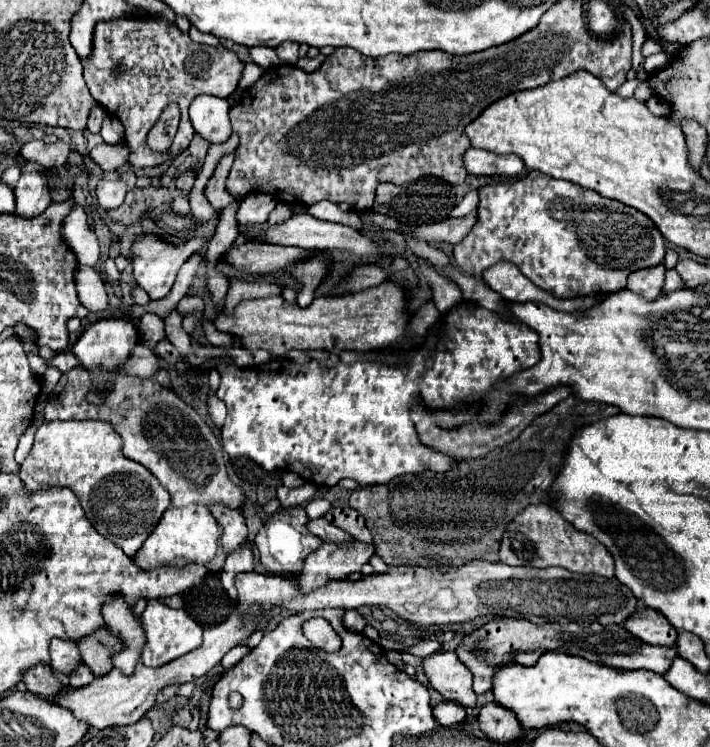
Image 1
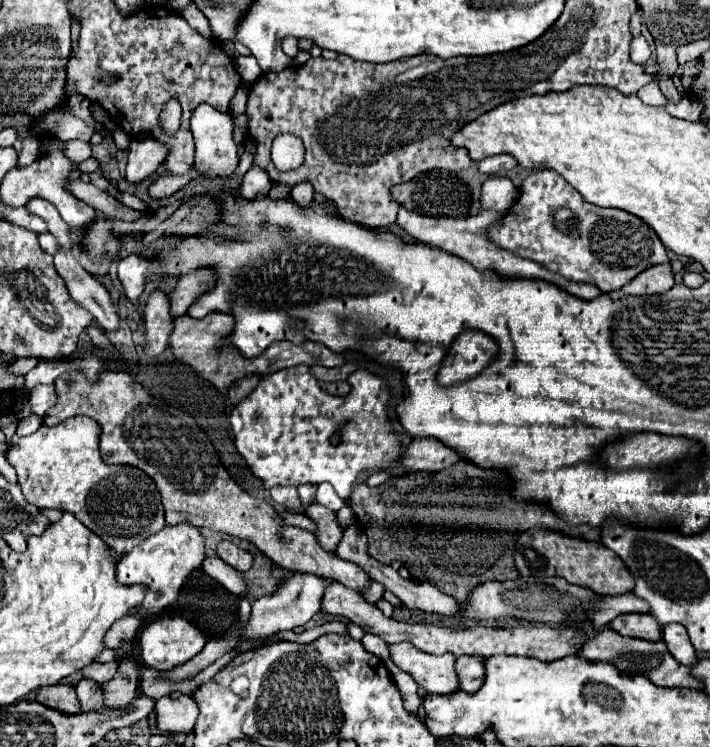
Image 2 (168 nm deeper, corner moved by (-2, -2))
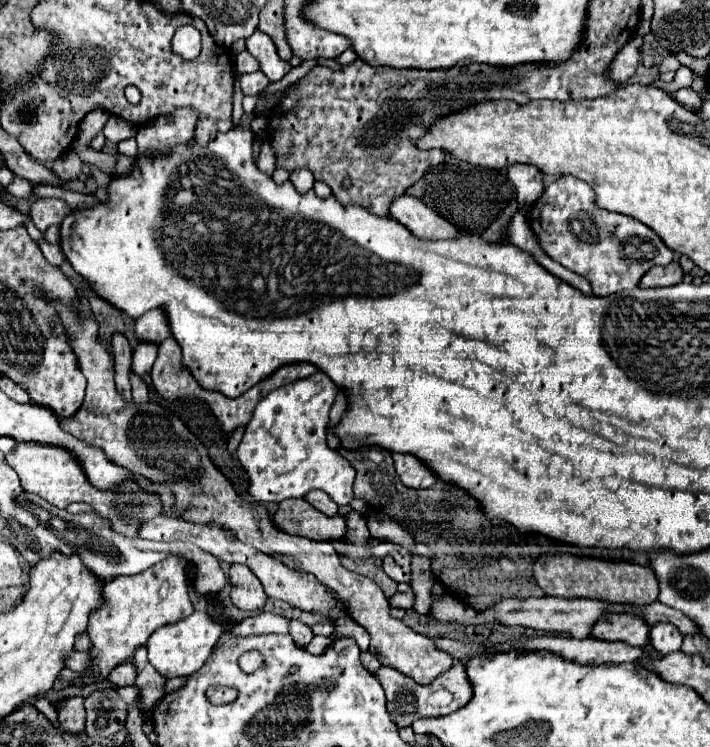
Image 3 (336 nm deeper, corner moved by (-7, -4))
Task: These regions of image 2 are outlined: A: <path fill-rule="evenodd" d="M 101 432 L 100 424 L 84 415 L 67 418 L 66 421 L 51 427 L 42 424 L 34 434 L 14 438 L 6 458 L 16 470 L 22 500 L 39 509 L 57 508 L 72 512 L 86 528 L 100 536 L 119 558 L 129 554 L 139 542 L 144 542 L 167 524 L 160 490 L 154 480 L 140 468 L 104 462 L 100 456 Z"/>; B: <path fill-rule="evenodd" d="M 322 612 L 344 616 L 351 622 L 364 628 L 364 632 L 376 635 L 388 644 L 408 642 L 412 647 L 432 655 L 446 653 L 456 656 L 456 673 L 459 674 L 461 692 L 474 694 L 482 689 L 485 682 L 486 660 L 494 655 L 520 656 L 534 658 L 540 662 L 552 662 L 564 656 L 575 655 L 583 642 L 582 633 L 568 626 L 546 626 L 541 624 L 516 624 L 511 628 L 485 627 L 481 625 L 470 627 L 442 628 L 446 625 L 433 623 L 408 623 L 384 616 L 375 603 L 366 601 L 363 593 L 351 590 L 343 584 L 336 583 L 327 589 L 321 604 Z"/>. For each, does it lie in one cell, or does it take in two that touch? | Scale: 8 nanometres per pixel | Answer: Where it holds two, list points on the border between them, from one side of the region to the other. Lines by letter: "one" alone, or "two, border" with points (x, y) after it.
A: one
B: two, border (457, 657), (465, 654), (474, 654), (482, 655), (486, 659)

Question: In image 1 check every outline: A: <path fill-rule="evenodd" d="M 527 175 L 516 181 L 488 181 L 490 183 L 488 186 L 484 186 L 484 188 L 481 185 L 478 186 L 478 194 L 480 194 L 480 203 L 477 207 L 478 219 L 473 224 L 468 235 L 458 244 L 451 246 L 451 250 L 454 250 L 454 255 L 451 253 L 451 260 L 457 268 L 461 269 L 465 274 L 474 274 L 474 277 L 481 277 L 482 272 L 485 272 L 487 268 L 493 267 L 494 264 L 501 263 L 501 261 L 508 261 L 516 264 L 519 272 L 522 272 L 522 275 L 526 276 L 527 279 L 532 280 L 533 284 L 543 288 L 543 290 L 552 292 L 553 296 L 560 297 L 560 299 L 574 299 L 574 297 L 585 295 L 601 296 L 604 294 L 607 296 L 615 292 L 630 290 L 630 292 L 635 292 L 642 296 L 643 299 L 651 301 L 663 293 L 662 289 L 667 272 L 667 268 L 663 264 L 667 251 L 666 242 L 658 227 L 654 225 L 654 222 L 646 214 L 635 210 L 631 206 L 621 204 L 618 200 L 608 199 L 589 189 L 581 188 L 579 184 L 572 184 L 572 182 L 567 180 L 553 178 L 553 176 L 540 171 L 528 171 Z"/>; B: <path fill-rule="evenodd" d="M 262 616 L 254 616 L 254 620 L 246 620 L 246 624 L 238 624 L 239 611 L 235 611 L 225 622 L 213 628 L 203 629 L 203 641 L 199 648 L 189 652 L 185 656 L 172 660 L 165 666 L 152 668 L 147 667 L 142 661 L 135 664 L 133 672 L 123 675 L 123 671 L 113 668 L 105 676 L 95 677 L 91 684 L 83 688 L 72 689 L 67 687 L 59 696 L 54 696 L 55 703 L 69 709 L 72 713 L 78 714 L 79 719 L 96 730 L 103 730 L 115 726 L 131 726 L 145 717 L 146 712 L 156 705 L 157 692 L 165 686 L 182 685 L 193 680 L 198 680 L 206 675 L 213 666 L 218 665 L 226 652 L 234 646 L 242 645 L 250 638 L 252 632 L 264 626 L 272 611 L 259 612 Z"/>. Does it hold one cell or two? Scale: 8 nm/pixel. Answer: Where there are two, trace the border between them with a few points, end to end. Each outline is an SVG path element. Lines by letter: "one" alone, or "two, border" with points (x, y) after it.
A: two, border (662, 264), (658, 263), (632, 271), (627, 276), (625, 289)
B: one

